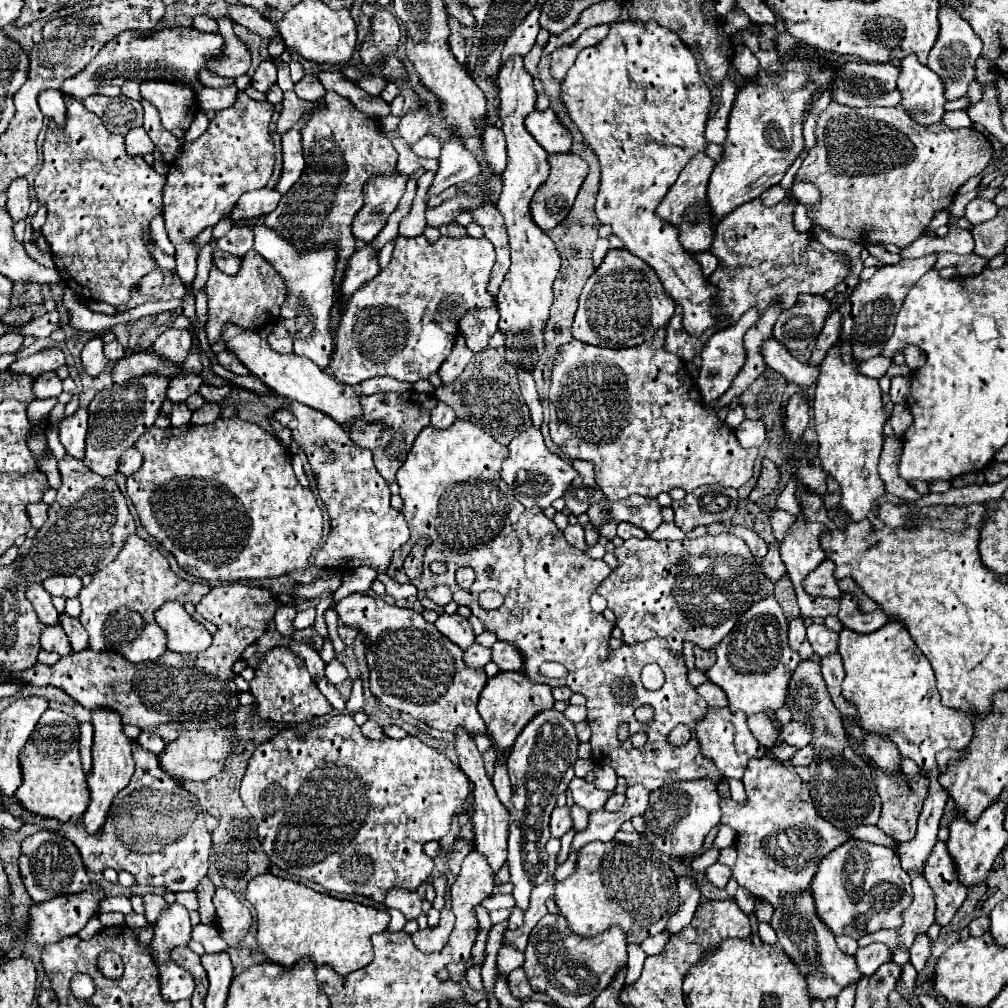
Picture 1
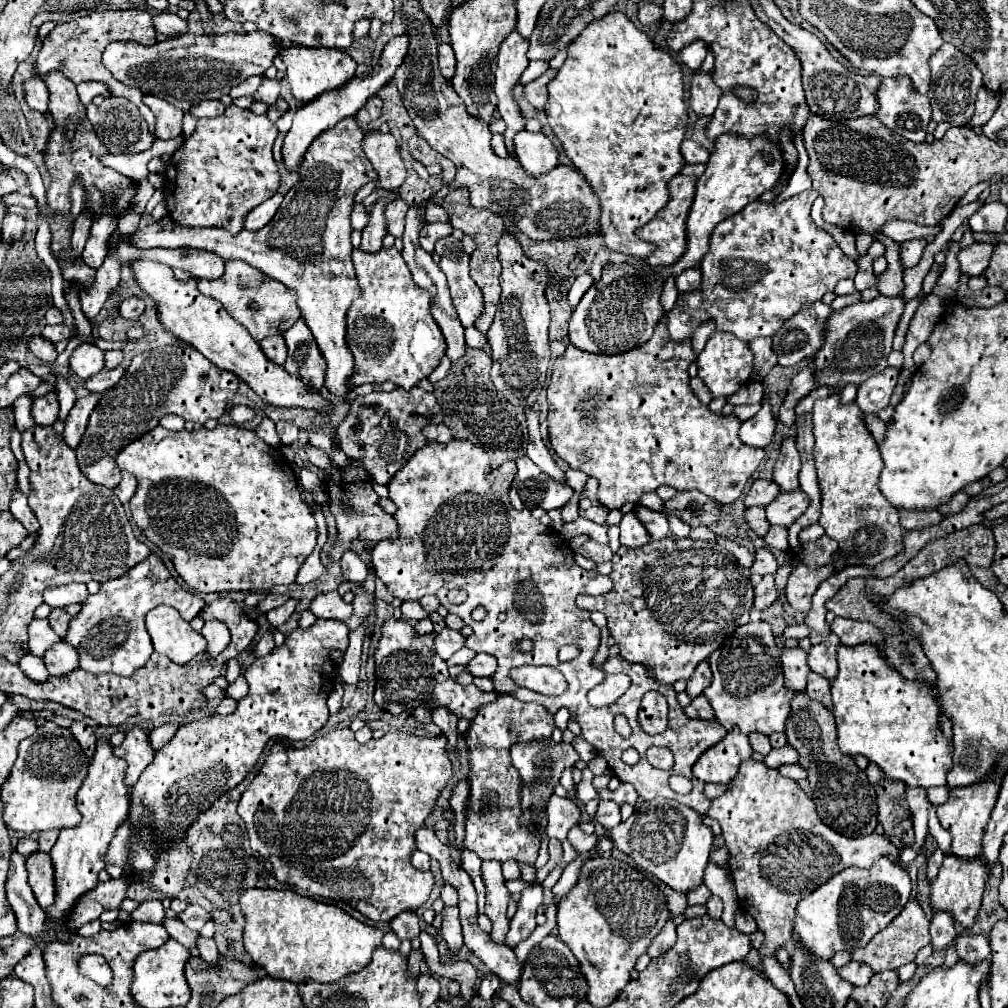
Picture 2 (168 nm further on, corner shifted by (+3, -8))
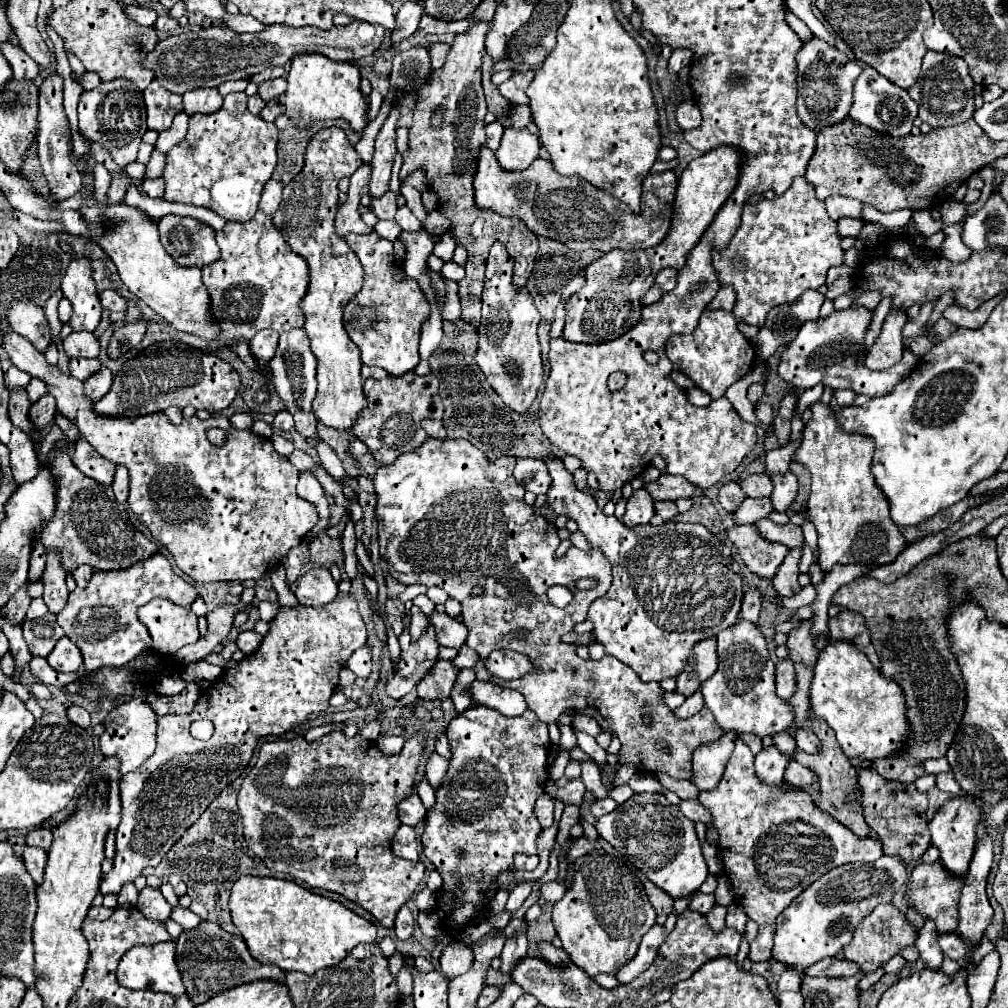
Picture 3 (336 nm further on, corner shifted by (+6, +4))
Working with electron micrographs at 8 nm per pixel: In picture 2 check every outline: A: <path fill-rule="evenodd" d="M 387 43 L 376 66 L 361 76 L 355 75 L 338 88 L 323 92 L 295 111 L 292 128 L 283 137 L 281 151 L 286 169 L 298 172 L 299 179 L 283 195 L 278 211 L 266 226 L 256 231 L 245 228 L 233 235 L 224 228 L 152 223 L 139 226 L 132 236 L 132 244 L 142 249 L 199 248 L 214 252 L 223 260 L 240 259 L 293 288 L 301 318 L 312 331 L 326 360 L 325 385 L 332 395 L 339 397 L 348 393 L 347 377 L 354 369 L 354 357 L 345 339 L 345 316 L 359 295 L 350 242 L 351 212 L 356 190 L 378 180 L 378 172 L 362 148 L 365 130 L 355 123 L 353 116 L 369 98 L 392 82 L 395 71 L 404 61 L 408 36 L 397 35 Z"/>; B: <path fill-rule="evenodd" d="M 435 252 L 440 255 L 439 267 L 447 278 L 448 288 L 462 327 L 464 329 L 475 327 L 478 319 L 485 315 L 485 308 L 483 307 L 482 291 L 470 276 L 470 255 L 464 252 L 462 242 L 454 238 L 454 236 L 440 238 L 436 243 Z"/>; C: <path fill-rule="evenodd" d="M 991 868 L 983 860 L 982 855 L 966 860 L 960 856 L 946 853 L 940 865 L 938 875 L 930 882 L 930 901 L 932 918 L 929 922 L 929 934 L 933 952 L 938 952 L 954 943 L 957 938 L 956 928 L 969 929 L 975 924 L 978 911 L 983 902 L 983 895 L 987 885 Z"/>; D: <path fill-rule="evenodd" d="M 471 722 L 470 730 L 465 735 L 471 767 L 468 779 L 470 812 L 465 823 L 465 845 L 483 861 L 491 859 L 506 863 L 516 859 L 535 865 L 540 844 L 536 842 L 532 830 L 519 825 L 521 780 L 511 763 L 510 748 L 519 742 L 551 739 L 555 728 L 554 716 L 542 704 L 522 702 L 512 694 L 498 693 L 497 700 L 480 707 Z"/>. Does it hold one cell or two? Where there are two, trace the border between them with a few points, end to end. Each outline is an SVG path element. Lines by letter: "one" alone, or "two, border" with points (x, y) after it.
A: two, border (352, 117), (344, 117), (338, 123), (322, 131), (307, 146), (301, 157), (298, 171)
B: one
C: two, border (933, 911), (935, 909), (947, 911), (958, 925)
D: one

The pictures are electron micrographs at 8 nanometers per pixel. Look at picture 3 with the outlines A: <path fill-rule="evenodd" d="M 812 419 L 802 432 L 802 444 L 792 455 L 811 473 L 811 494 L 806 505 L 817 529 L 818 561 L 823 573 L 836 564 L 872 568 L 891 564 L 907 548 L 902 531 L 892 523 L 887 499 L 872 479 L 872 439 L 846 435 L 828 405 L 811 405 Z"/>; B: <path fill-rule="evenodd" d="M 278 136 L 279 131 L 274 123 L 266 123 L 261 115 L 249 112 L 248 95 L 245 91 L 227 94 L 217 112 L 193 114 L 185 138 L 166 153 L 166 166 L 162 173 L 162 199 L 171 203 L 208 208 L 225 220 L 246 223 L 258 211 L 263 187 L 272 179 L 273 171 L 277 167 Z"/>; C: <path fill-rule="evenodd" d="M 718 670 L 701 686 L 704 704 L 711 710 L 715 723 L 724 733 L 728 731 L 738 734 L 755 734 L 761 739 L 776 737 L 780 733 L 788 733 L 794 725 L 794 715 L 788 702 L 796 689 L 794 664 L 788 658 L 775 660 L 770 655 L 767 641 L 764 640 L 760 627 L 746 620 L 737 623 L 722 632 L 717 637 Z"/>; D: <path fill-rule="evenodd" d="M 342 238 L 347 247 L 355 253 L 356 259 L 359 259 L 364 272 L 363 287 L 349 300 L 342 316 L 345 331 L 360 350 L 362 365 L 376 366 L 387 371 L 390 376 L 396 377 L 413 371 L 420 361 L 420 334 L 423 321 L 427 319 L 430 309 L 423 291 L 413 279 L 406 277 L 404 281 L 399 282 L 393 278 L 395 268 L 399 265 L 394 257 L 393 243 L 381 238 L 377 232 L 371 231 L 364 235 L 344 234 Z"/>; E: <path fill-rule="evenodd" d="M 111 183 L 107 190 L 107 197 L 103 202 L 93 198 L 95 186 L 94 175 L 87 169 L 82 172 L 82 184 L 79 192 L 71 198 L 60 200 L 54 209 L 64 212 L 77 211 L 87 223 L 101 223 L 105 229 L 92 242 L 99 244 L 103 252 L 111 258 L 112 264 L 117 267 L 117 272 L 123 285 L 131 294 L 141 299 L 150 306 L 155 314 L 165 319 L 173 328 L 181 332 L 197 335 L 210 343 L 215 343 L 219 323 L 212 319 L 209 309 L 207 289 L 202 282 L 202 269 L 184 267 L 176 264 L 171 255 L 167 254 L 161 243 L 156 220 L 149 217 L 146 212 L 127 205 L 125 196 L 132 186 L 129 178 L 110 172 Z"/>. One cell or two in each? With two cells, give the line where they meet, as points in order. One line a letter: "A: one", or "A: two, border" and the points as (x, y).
A: one
B: one
C: two, border (776, 660), (774, 669), (775, 693), (787, 701)
D: one
E: one

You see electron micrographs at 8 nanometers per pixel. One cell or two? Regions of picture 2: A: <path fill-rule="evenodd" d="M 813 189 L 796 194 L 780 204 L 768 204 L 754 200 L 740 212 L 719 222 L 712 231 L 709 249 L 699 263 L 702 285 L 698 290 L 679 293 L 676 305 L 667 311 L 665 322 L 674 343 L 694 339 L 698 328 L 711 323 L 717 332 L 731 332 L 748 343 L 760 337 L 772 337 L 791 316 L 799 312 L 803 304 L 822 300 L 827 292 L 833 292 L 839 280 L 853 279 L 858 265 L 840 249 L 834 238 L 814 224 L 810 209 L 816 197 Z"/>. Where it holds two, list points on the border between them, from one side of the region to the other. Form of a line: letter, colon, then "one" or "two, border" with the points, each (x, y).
A: one

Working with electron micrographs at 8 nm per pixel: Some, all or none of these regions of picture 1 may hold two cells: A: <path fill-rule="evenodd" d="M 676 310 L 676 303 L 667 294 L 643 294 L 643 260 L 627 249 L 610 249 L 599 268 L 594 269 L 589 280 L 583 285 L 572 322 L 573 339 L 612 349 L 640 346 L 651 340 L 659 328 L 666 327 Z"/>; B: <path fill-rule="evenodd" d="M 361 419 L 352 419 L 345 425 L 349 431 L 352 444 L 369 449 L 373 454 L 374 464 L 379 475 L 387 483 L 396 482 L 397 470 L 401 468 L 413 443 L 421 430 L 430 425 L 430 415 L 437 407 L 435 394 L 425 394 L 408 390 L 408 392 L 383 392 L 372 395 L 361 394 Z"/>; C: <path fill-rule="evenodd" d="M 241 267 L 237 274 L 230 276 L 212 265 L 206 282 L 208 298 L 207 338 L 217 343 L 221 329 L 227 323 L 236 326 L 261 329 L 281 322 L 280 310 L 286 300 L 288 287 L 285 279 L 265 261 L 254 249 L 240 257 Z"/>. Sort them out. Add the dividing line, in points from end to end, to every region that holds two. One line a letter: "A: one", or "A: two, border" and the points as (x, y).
A: one
B: one
C: one

